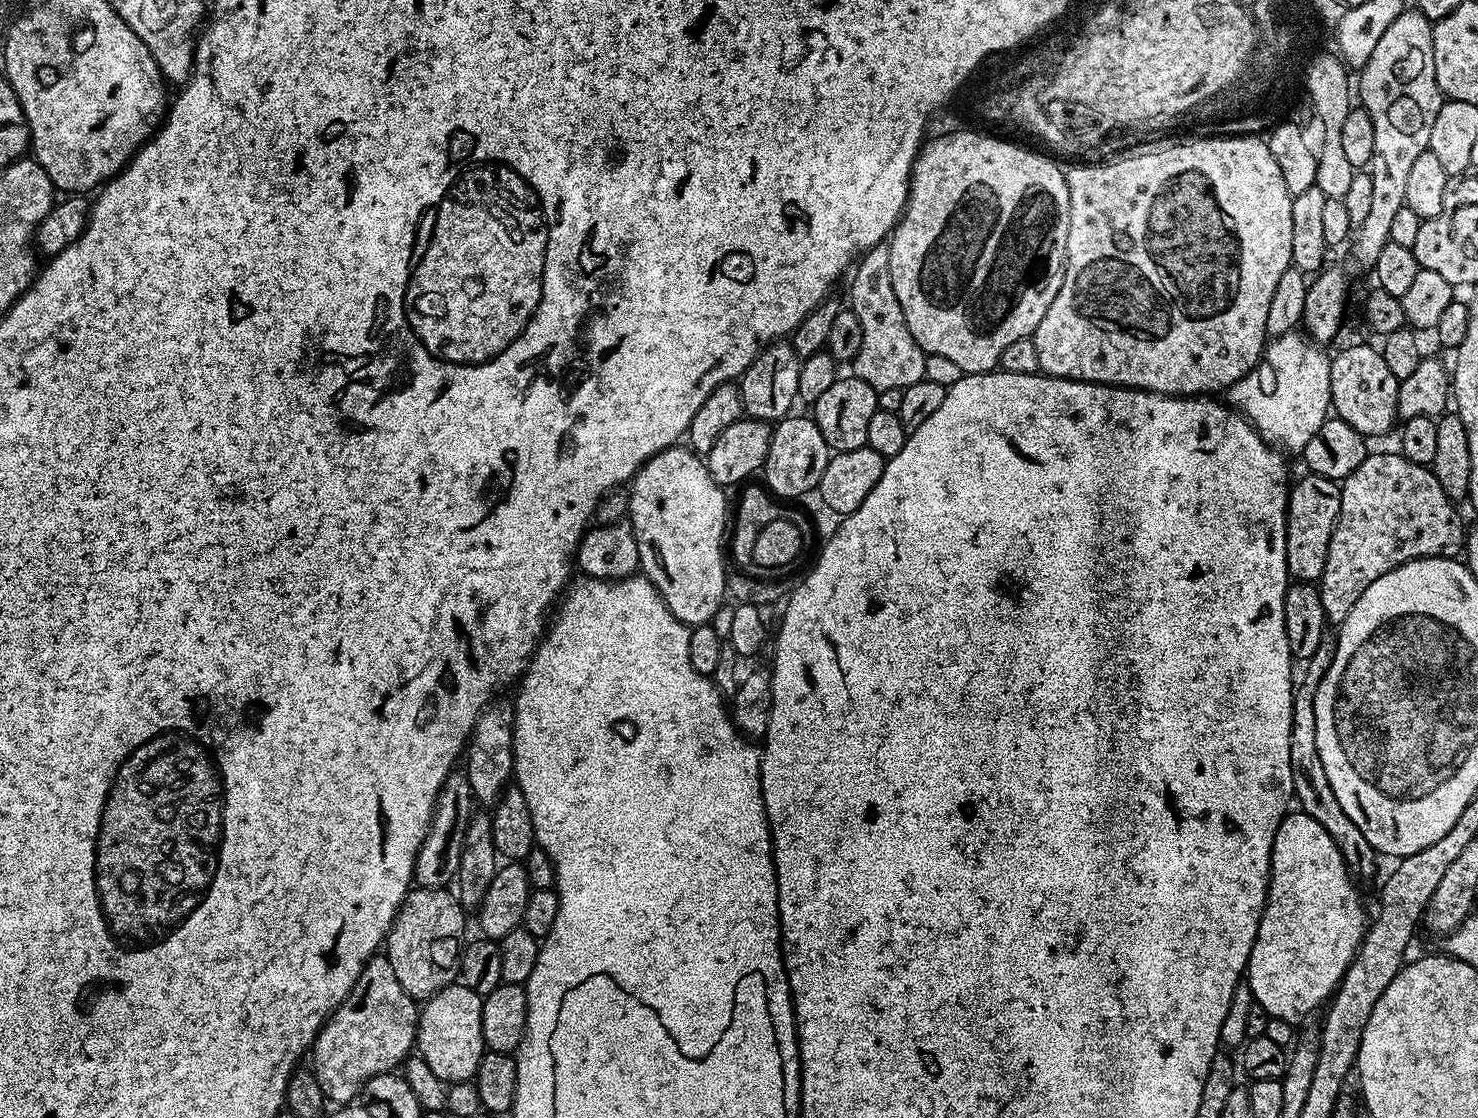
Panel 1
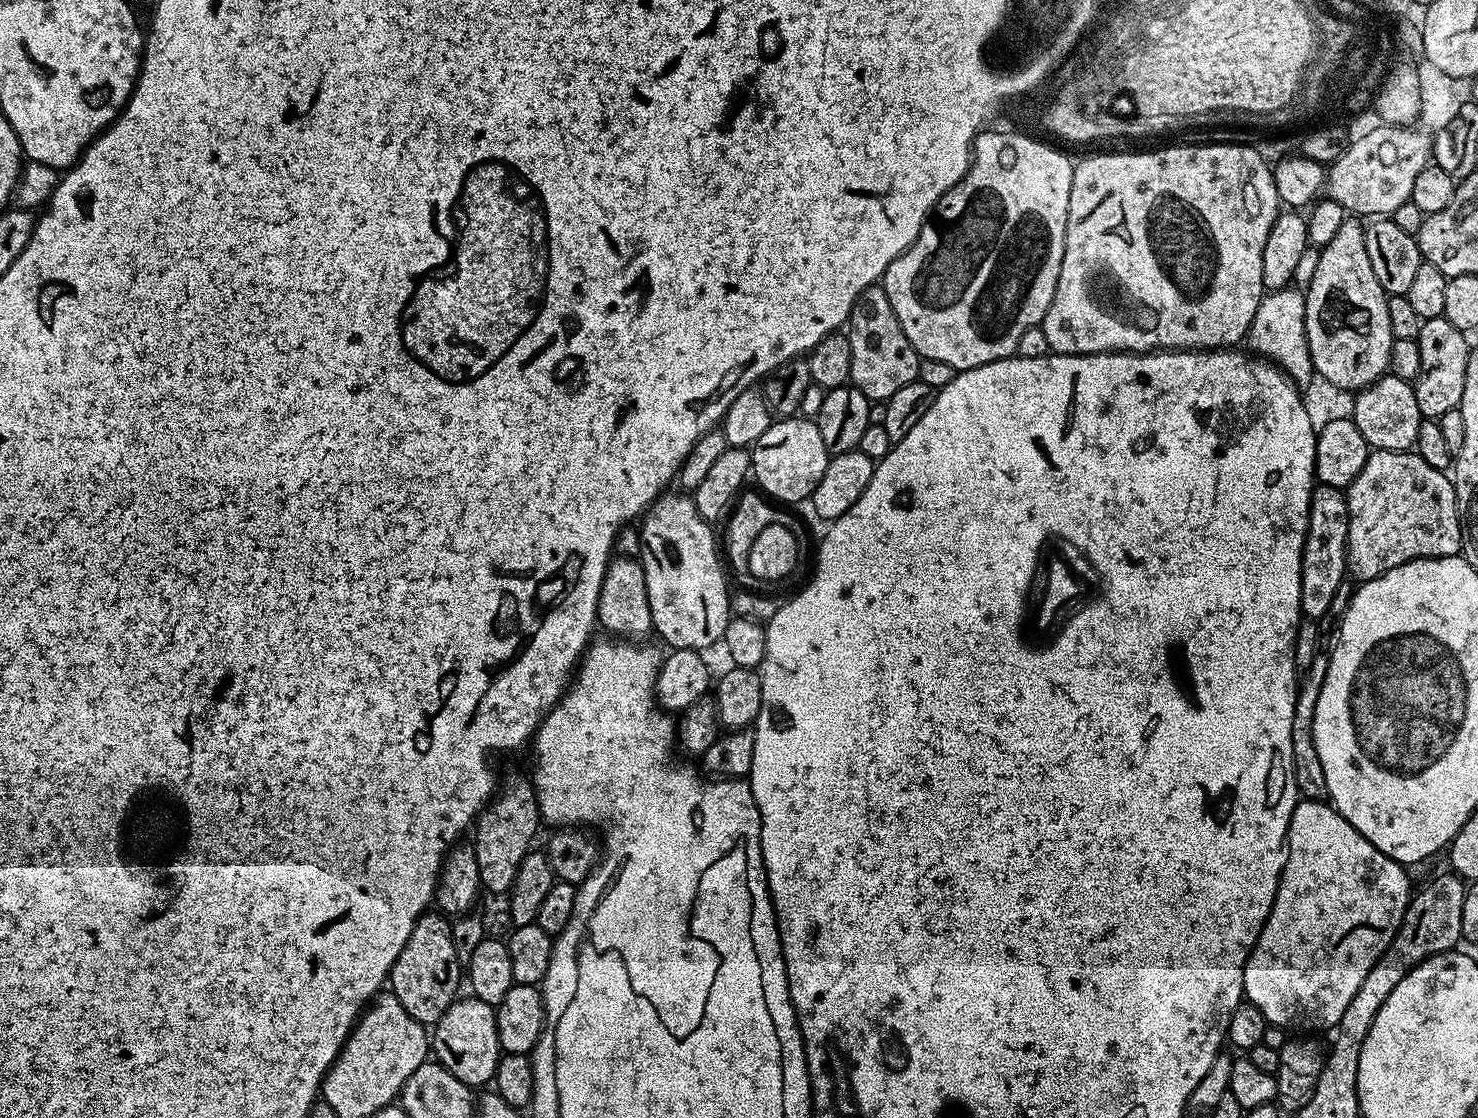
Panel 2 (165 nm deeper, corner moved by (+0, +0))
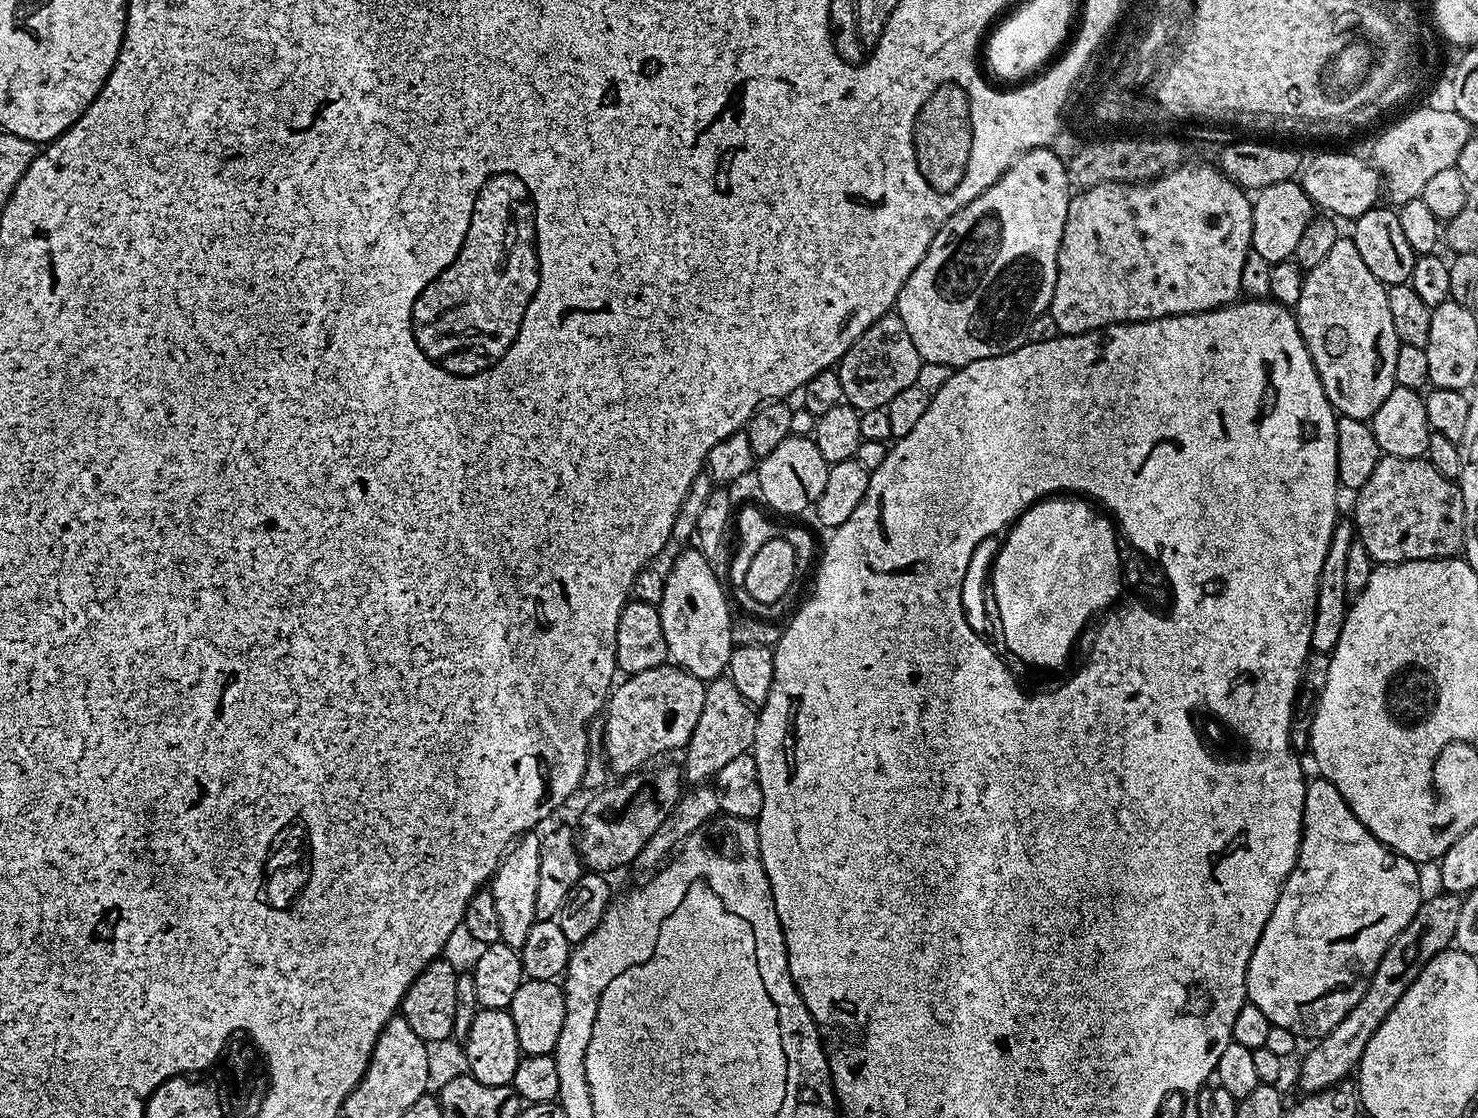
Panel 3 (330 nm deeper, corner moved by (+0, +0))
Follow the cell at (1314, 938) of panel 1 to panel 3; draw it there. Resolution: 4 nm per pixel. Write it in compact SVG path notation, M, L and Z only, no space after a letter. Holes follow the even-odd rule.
M1309 779L1304 790L1304 830L1296 865L1282 886L1282 894L1278 894L1274 914L1270 914L1258 946L1254 946L1246 974L1251 1004L1270 1018L1272 1026L1282 1026L1282 1030L1290 1030L1298 1038L1305 1036L1308 1042L1327 1036L1366 994L1382 954L1414 918L1422 899L1421 869L1416 861L1387 848L1352 813L1329 780L1315 779Z

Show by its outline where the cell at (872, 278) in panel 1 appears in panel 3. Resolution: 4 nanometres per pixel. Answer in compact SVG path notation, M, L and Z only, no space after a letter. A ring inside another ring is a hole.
M895 311L888 312L873 322L840 359L838 371L845 401L859 413L887 408L890 398L916 383L921 363L918 346L914 346L910 334L906 334L902 318Z

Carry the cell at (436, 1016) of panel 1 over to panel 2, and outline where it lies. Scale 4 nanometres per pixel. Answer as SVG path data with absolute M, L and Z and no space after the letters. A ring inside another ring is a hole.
M457 998L457 1000L448 1007L446 1014L442 1014L442 1018L431 1029L430 1048L434 1053L435 1063L442 1065L446 1070L450 1070L450 1074L454 1074L454 1078L458 1078L462 1083L469 1086L477 1086L476 1084L488 1086L493 1083L496 1067L502 1055L500 1043L498 1042L496 1009L493 1005L482 1002L481 1000L475 998L467 999L468 1000Z

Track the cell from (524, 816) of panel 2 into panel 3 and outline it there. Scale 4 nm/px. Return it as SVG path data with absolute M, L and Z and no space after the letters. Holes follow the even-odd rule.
M535 831L524 833L505 852L490 881L490 891L494 894L496 913L502 929L500 943L517 950L526 943L530 926L534 926L536 921L534 901L538 895L538 857L541 855L540 836Z

